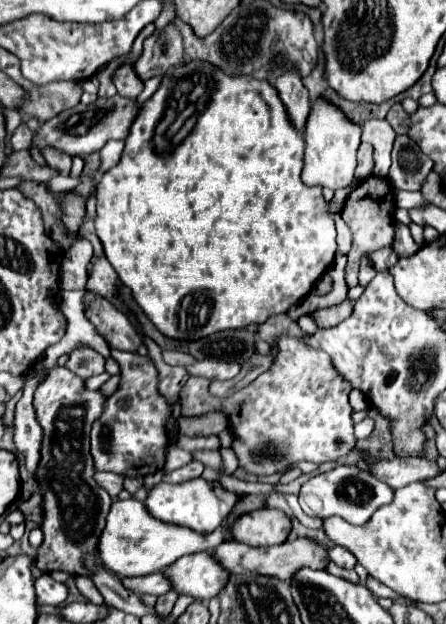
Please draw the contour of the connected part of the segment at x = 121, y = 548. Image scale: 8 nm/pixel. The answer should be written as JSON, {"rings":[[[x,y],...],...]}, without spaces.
{"rings":[[[136,499],[116,501],[108,513],[106,527],[98,541],[98,555],[100,555],[102,565],[118,577],[150,575],[150,573],[162,571],[166,565],[174,563],[182,555],[190,555],[198,551],[212,551],[214,547],[218,547],[224,541],[226,523],[228,521],[224,519],[222,525],[214,533],[206,537],[198,537],[196,533],[190,533],[187,527],[164,523],[150,517],[150,513],[146,513],[144,503]]]}

